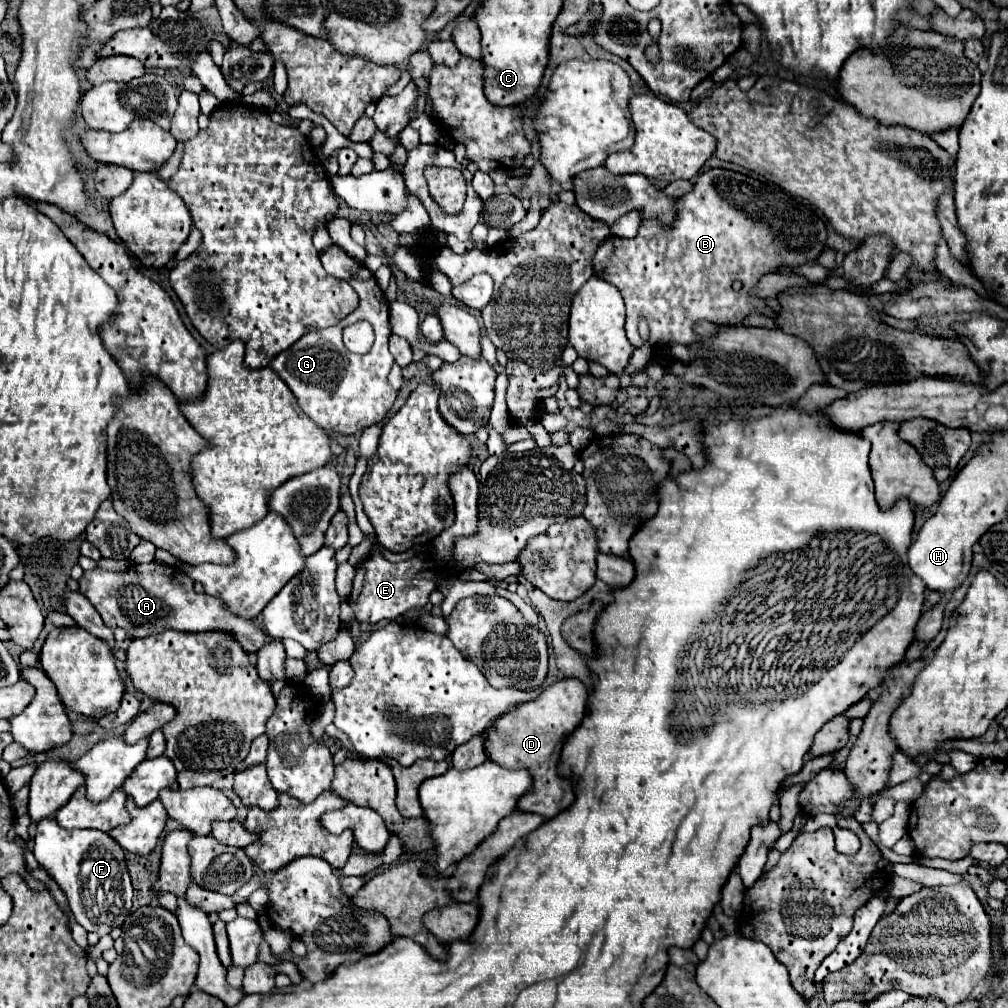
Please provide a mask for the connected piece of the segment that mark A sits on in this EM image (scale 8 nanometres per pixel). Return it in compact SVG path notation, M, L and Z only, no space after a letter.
M158 562L136 564L124 572L110 572L102 568L94 568L82 574L78 580L80 592L92 602L92 606L102 616L104 624L110 630L124 628L128 636L140 638L158 634L166 628L174 628L180 632L206 632L206 630L224 630L234 634L234 638L242 644L246 652L256 652L270 636L256 628L252 620L244 620L228 610L220 598L208 594L196 594L194 582L180 574L174 566L164 566Z

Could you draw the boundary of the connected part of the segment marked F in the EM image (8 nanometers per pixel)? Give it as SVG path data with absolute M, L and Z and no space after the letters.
M42 818L34 836L34 856L64 890L76 922L100 936L122 926L132 908L132 882L122 846L100 830L66 830L54 818Z

